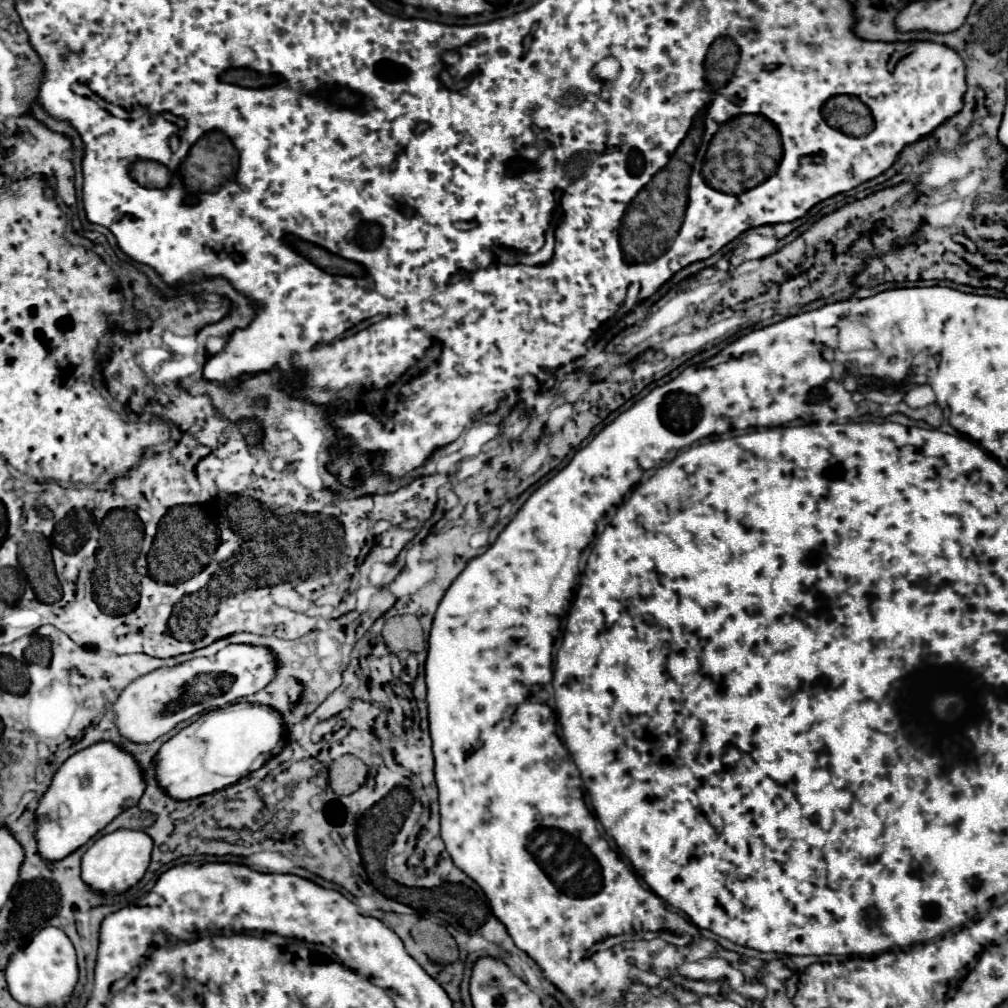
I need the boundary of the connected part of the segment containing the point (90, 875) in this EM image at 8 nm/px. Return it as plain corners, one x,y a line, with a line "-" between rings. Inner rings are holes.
117,829
109,835
99,837
83,855
81,859
81,879
85,885
89,885
93,891
105,895
105,897
117,897
131,889
147,871
149,859
151,859
153,841
143,831
131,831
131,829

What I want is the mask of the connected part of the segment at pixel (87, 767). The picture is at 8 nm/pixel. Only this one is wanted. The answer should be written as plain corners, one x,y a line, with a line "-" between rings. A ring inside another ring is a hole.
95,743
93,747
87,747
85,751
79,751
77,755
71,755
59,771
53,775
51,785
39,799
37,807
37,851
41,859
45,861
61,861
81,845
85,845
93,835
97,835
101,829
105,829
121,811
137,805
145,791
145,783
141,777
141,771
137,771
137,763
133,763
133,755
125,755
125,751
117,751
113,743

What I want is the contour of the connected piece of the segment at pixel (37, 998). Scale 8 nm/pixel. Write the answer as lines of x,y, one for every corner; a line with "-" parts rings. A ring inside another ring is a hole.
45,927
39,935
17,951
7,965
7,983
15,1001
27,1007
63,1007
69,1003
79,981
79,967
73,943
59,927

